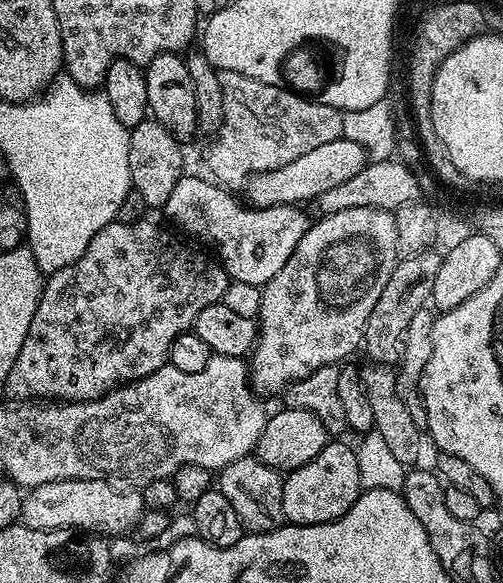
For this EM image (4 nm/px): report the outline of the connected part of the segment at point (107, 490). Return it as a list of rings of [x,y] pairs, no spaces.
[[[55,480],[51,484],[34,486],[24,495],[20,525],[32,530],[80,530],[110,536],[124,530],[132,531],[146,510],[143,496],[137,488],[118,488],[114,483],[103,480]]]

